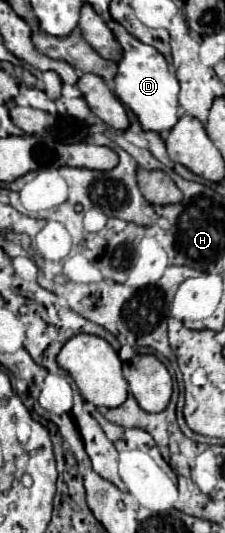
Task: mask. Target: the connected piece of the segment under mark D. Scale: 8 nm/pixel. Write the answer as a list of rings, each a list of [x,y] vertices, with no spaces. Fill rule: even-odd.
[[[110,19],[106,23],[110,31],[116,35],[118,43],[124,49],[124,55],[118,63],[118,75],[114,77],[114,95],[130,107],[130,111],[138,117],[138,123],[144,131],[156,131],[156,133],[166,133],[170,131],[178,119],[178,81],[170,73],[166,59],[150,45],[144,45],[136,37],[132,37],[118,21]]]

